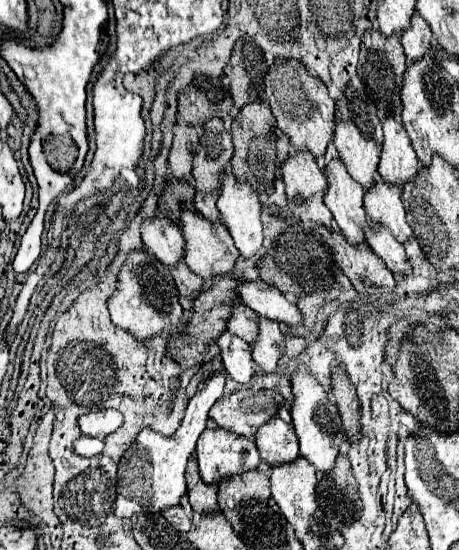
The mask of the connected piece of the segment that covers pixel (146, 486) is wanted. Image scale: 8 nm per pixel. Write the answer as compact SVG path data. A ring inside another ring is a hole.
M215 375L211 379L203 379L199 383L197 395L189 401L181 427L171 435L163 437L151 429L143 429L137 435L137 441L131 449L123 455L119 463L119 479L117 479L117 501L115 501L115 515L117 517L131 517L139 511L163 511L165 507L179 505L181 495L187 491L185 485L185 469L195 451L199 435L205 431L207 413L215 405L215 401L223 395L225 377Z

